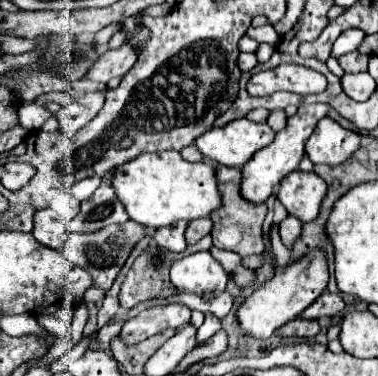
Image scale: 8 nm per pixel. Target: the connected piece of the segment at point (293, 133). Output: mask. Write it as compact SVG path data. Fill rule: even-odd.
M301 104L297 114L291 116L287 120L287 128L283 128L281 132L277 132L273 144L269 144L267 148L263 148L261 152L257 152L245 166L243 166L243 182L241 182L241 196L249 202L265 202L273 190L279 186L279 182L291 174L293 170L299 168L299 162L303 160L305 154L305 142L309 140L309 136L313 134L315 124L321 118L333 118L333 120L341 120L341 116L329 108L327 104Z

